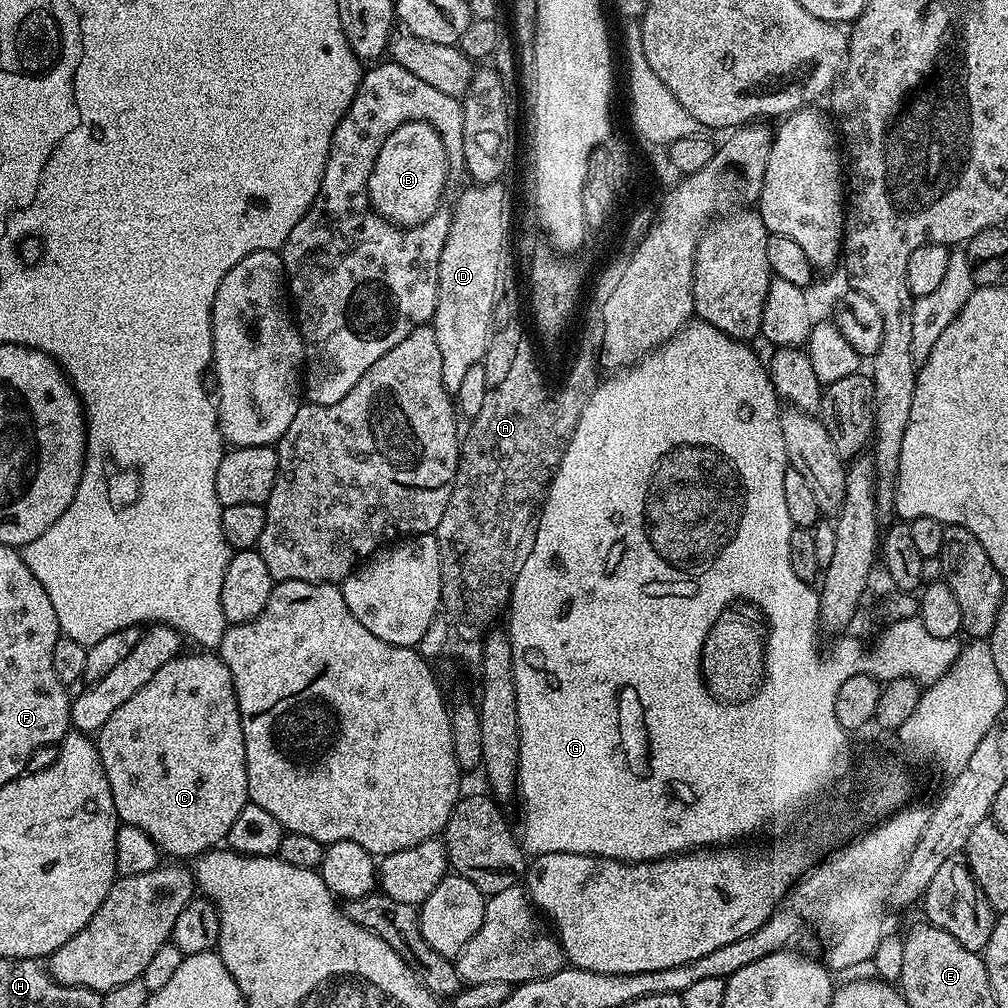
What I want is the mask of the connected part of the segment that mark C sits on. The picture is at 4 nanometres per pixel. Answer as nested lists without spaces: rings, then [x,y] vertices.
[[[196,650],[193,656],[181,654],[170,662],[166,662],[166,666],[162,666],[162,670],[158,670],[158,674],[154,674],[154,678],[150,678],[150,682],[146,682],[146,686],[142,686],[142,690],[138,690],[138,694],[134,694],[134,698],[129,698],[122,706],[118,706],[118,710],[114,710],[114,714],[110,714],[109,720],[100,728],[95,745],[100,752],[102,766],[106,770],[106,778],[110,782],[110,794],[114,798],[119,823],[145,832],[156,843],[157,849],[161,853],[169,852],[172,856],[196,858],[215,849],[219,845],[216,843],[219,840],[221,843],[227,837],[234,818],[238,818],[238,814],[242,814],[242,810],[250,802],[248,779],[246,778],[246,742],[236,701],[234,682],[224,661],[211,651]]]

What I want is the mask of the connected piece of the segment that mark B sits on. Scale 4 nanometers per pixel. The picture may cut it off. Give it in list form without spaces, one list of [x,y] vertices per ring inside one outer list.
[[[410,120],[400,125],[387,136],[379,148],[378,158],[368,175],[368,200],[372,208],[384,220],[399,227],[412,227],[424,220],[424,212],[431,212],[432,204],[436,204],[436,196],[445,193],[448,178],[450,157],[445,150],[441,136],[428,124],[421,120]]]

